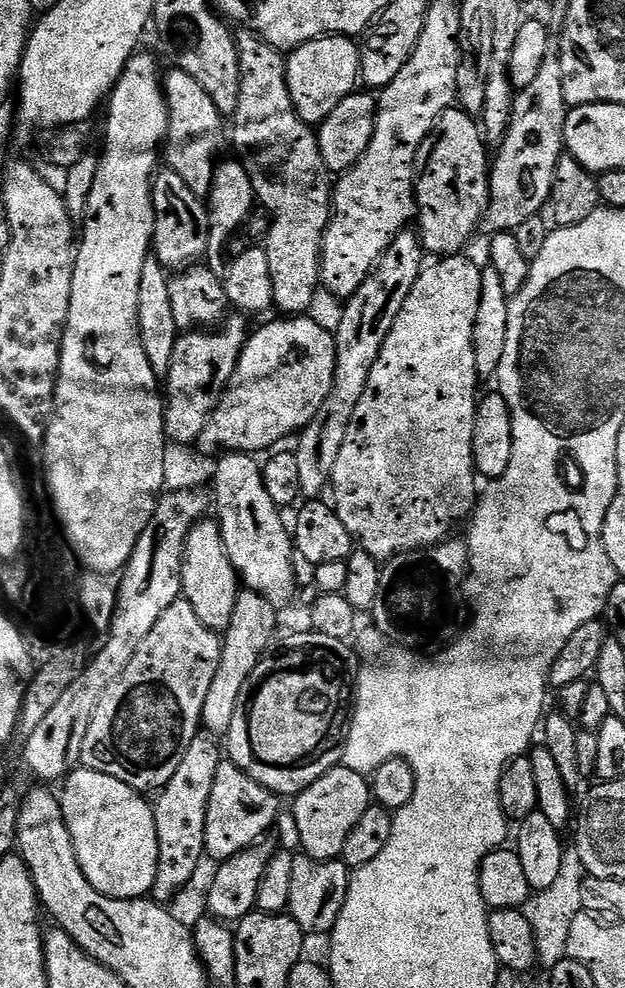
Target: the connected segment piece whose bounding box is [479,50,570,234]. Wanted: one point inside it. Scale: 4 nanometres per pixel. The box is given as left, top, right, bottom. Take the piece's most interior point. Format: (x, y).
(522, 175)

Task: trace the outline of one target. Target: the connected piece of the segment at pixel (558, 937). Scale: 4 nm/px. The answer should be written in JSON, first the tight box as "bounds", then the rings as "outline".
{"bounds":[523,846,587,970],"outline":[[[575,846],[564,849],[561,869],[558,870],[558,879],[552,886],[542,892],[536,892],[529,897],[523,906],[523,914],[530,926],[534,928],[536,945],[539,950],[539,963],[545,969],[551,970],[558,962],[567,959],[568,934],[574,918],[583,911],[582,886],[587,876],[582,858]]]}

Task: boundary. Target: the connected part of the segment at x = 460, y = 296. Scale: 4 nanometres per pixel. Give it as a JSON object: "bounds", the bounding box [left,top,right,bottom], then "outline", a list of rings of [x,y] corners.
{"bounds":[330,254,482,562],"outline":[[[457,254],[457,255],[455,255],[455,256],[445,256],[445,257],[443,257],[443,258],[440,258],[440,259],[437,259],[437,260],[436,260],[436,261],[435,261],[435,262],[432,262],[432,263],[436,263],[436,264],[432,264],[432,263],[429,263],[429,264],[428,264],[428,265],[427,265],[427,266],[425,266],[425,267],[424,267],[424,269],[422,269],[422,270],[421,270],[421,271],[420,271],[420,277],[419,277],[419,278],[418,278],[418,282],[414,282],[414,290],[410,290],[410,298],[406,298],[406,302],[402,302],[402,310],[398,310],[398,318],[394,318],[394,326],[390,326],[390,334],[389,334],[389,335],[388,335],[388,337],[387,337],[387,338],[386,338],[386,342],[385,342],[385,343],[384,343],[384,345],[383,345],[383,346],[382,346],[382,354],[378,354],[378,362],[374,362],[374,370],[370,370],[370,382],[366,382],[366,394],[362,394],[362,402],[358,402],[358,406],[357,406],[357,407],[356,407],[356,409],[355,409],[355,410],[354,410],[354,418],[350,418],[350,430],[349,430],[349,431],[348,431],[348,433],[347,433],[347,434],[346,434],[346,442],[345,442],[345,443],[344,443],[344,445],[343,445],[343,446],[342,446],[342,451],[341,451],[341,452],[339,452],[339,453],[338,453],[338,463],[337,463],[337,464],[336,464],[336,465],[335,465],[335,466],[334,466],[334,474],[333,474],[333,475],[332,475],[332,482],[331,482],[331,485],[330,485],[330,500],[331,500],[331,503],[332,503],[332,504],[333,504],[333,505],[334,505],[334,507],[335,507],[335,509],[336,509],[336,513],[337,513],[337,514],[338,514],[338,518],[342,518],[342,522],[343,522],[343,524],[344,524],[344,525],[346,525],[346,530],[350,530],[350,534],[351,534],[351,535],[352,535],[352,539],[353,539],[353,541],[355,541],[355,543],[356,543],[356,544],[357,544],[357,545],[359,545],[359,547],[360,547],[360,548],[361,548],[361,549],[362,549],[362,550],[363,550],[363,552],[365,552],[365,553],[366,553],[366,554],[370,554],[370,555],[371,555],[371,556],[372,556],[372,557],[374,557],[374,559],[376,559],[376,560],[378,560],[378,561],[381,561],[381,562],[383,562],[383,561],[386,561],[386,560],[391,560],[391,559],[392,559],[392,557],[393,557],[393,556],[396,556],[396,555],[398,555],[398,553],[399,553],[399,552],[414,552],[414,551],[417,551],[417,550],[419,550],[419,549],[422,549],[422,548],[431,548],[431,547],[432,547],[432,545],[433,545],[433,544],[442,544],[442,543],[444,543],[444,541],[445,541],[445,540],[447,540],[447,539],[449,539],[449,537],[451,537],[451,536],[452,536],[452,535],[453,535],[453,532],[452,532],[452,527],[454,527],[454,526],[455,526],[455,524],[460,524],[460,523],[462,523],[462,522],[463,522],[463,520],[464,520],[464,523],[465,523],[465,521],[467,521],[467,520],[468,520],[468,519],[469,519],[469,517],[471,517],[471,515],[472,515],[472,513],[473,513],[473,511],[474,511],[474,509],[475,509],[475,507],[476,507],[476,505],[477,505],[477,503],[478,503],[478,488],[477,488],[477,492],[476,492],[476,480],[477,480],[477,481],[478,481],[478,473],[477,473],[477,471],[476,471],[476,443],[475,443],[475,442],[474,442],[474,426],[475,426],[475,425],[476,425],[476,410],[477,410],[477,407],[478,407],[478,395],[477,395],[477,396],[476,396],[476,391],[478,391],[478,390],[479,390],[479,388],[480,388],[480,384],[482,384],[482,377],[480,377],[480,376],[479,376],[479,375],[478,375],[478,374],[477,374],[477,372],[476,372],[476,362],[475,362],[475,360],[474,360],[474,322],[475,322],[475,321],[476,321],[476,315],[477,315],[477,314],[478,314],[478,302],[479,302],[479,301],[480,301],[480,295],[481,295],[481,294],[482,294],[482,268],[479,268],[479,266],[478,266],[478,265],[476,265],[476,264],[475,264],[475,262],[474,262],[474,261],[472,261],[472,260],[467,260],[467,258],[466,258],[466,257],[467,257],[467,255],[464,255],[464,254]]]}

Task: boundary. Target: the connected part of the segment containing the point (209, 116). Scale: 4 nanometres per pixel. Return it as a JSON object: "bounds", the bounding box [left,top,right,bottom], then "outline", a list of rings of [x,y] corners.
{"bounds":[162,70,226,198],"outline":[[[172,70],[172,73],[163,77],[164,97],[168,100],[168,135],[162,152],[168,156],[167,167],[194,194],[201,198],[208,198],[212,195],[212,183],[214,174],[218,167],[216,155],[220,152],[224,140],[226,144],[226,120],[221,116],[218,106],[210,102],[210,94],[190,78],[190,74],[179,70]]]}

